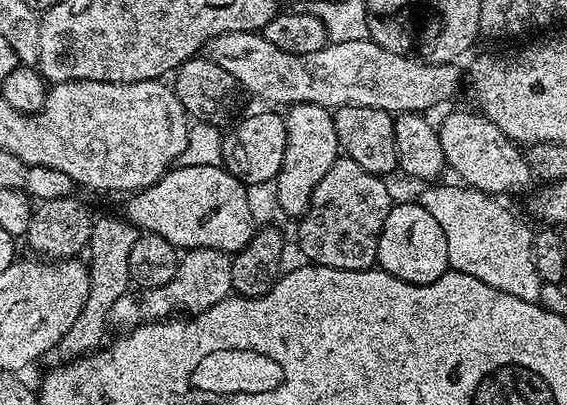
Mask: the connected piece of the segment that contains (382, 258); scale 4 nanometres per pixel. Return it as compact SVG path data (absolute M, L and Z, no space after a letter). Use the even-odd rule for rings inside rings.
M394 203L379 234L376 267L408 284L435 282L444 272L450 271L447 237L443 234L443 226L439 226L435 217L427 214L427 210L423 210L421 204Z

